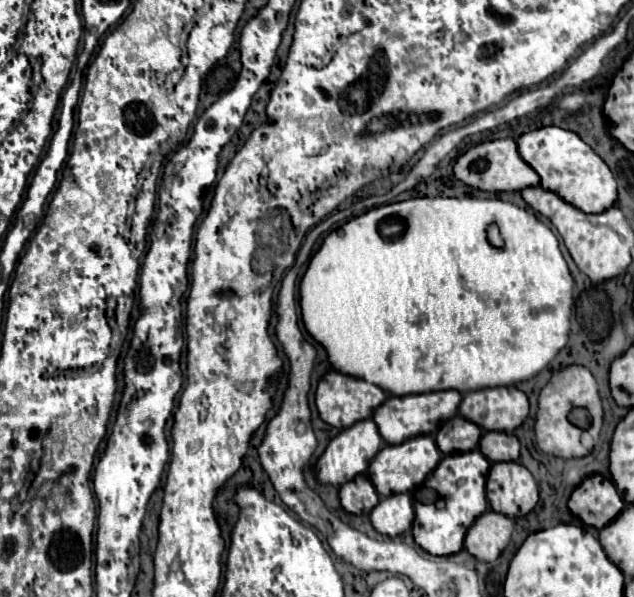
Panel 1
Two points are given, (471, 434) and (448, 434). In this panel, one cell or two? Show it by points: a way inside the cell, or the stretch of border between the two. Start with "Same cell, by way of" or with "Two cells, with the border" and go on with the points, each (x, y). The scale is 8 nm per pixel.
Same cell, by way of (460, 431)

